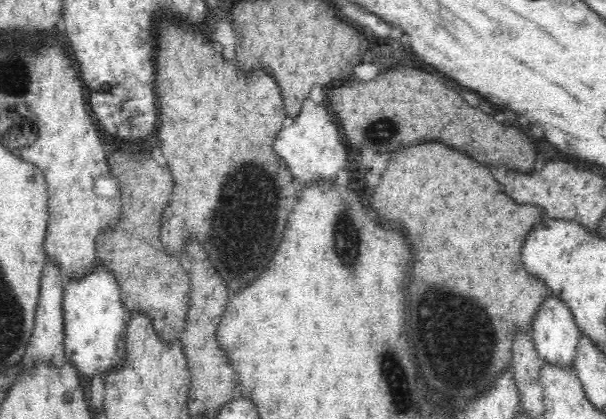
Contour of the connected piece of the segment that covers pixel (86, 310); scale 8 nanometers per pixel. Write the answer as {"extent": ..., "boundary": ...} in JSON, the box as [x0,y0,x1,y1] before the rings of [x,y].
{"extent":[63,262,128,380],"boundary":[[[93,262],[93,266],[80,275],[73,275],[64,283],[63,322],[65,338],[65,358],[84,380],[91,380],[95,374],[105,374],[111,367],[116,367],[124,359],[124,332],[128,313],[125,311],[122,293],[115,273],[107,265]]]}

